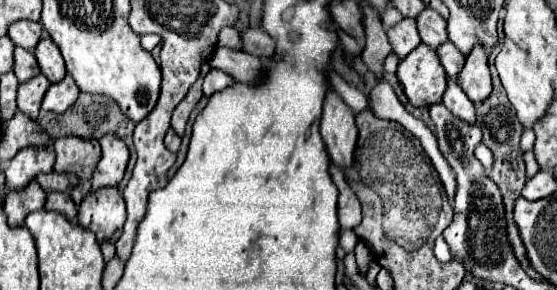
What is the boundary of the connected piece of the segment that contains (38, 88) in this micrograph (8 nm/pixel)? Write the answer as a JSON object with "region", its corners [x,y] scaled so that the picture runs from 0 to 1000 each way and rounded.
{"region":[[[70,255],[63,269],[56,269],[52,283],[38,290],[38,310],[31,317],[31,366],[38,386],[52,393],[59,414],[66,414],[66,393],[70,393],[70,372],[74,372],[74,345],[84,317],[84,303],[92,297],[92,283]]]}

